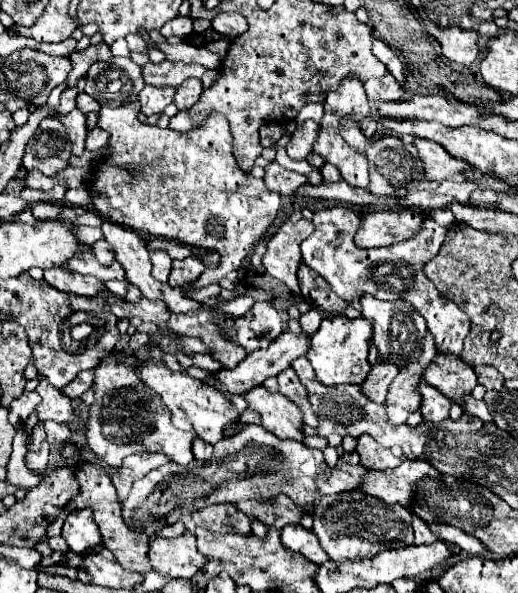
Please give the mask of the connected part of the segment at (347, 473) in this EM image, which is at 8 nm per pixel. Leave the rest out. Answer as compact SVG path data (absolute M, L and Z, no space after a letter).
M342 459L338 461L336 469L332 469L332 477L328 481L320 481L320 493L344 493L344 491L358 491L358 485L364 479L366 469L362 465L348 465Z

